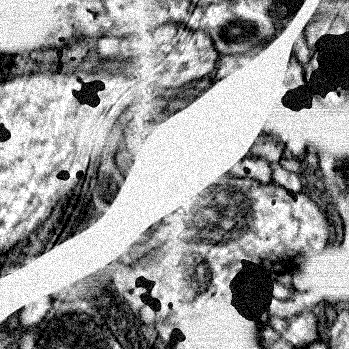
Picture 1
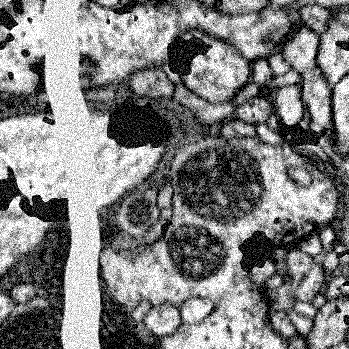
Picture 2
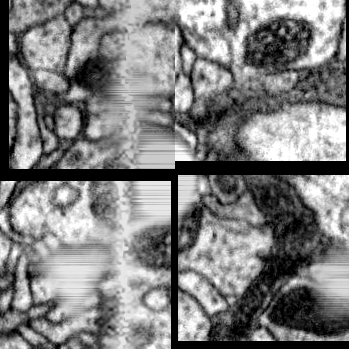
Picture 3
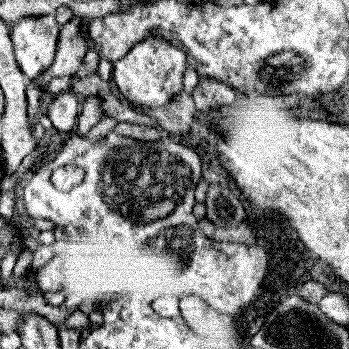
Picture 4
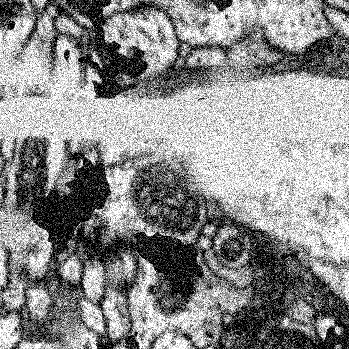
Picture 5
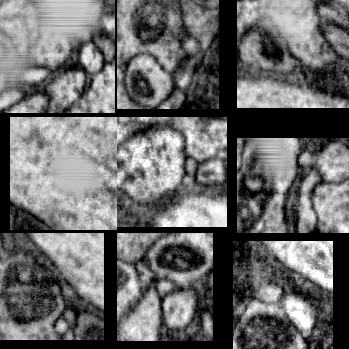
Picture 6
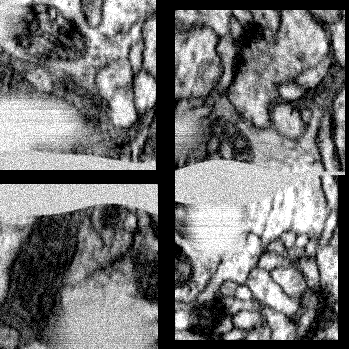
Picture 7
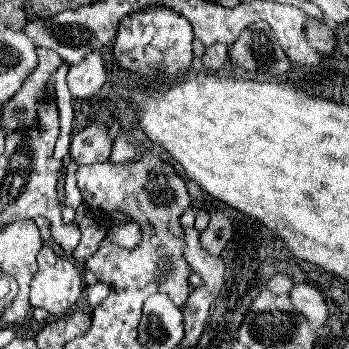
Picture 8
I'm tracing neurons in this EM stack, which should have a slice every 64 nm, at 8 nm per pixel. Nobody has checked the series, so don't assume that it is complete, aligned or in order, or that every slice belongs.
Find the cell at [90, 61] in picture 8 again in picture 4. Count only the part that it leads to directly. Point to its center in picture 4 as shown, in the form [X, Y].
[63, 110]

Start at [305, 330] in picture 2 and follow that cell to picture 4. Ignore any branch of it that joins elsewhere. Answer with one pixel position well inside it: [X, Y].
[78, 320]

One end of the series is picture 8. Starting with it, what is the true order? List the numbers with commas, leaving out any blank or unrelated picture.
8, 6, 5, 1, 2, 4, 3, 7

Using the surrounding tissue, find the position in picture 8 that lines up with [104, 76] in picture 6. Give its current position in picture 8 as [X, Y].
[106, 312]

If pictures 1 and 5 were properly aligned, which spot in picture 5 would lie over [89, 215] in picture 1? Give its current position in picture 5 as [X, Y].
[257, 261]

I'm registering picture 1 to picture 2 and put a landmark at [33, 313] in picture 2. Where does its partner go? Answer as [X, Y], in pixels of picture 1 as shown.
[69, 315]

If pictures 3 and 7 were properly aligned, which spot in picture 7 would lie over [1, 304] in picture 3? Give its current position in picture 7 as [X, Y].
[331, 301]

